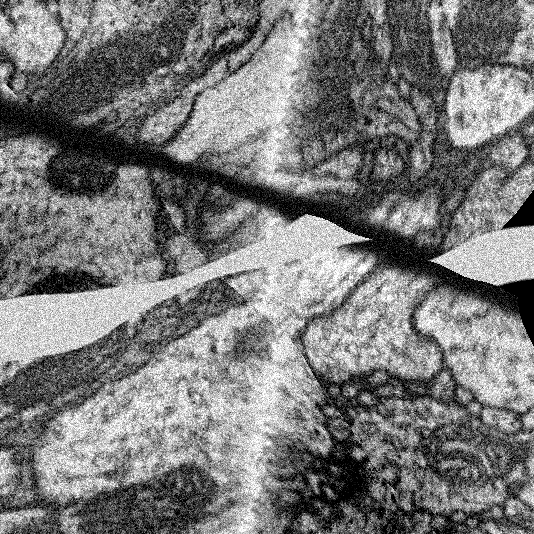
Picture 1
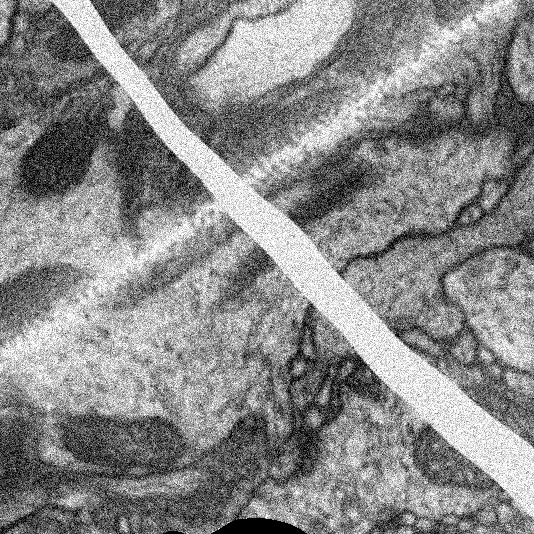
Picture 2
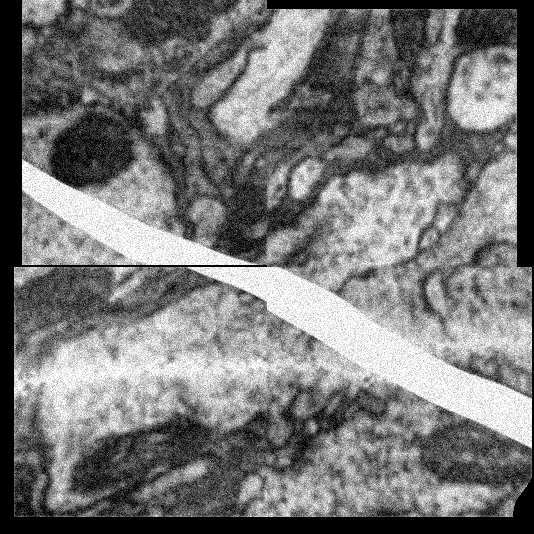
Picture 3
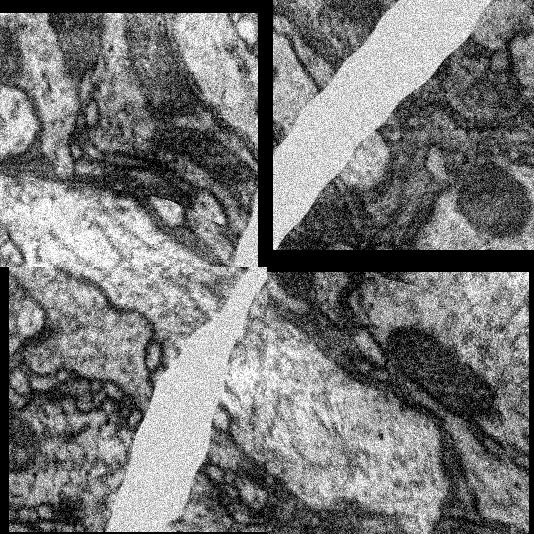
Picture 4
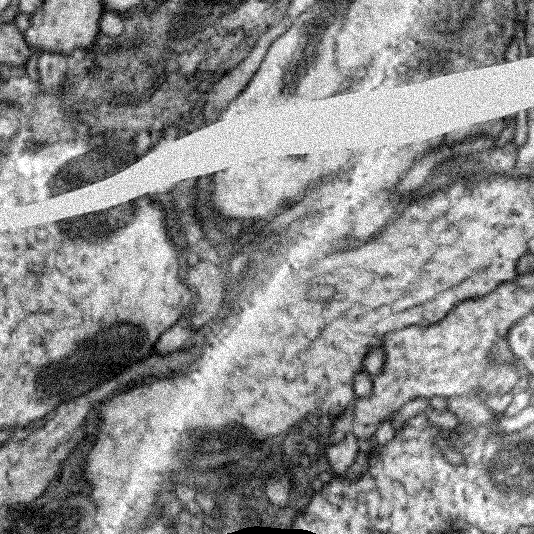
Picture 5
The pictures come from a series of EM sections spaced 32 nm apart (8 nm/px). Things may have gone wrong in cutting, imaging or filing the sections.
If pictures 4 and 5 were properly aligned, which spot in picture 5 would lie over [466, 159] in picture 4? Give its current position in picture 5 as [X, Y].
[134, 135]

